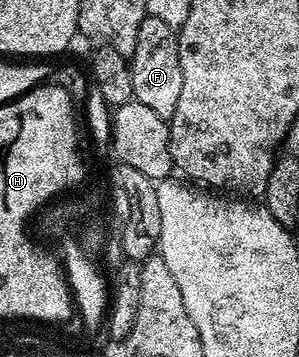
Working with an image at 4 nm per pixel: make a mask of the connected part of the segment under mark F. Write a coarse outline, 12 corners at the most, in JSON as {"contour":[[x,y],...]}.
{"contour":[[145,16],[130,56],[132,97],[166,120],[182,96],[180,39]]}

